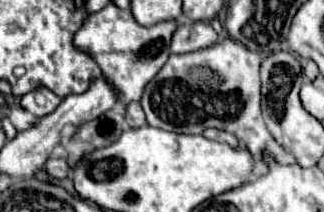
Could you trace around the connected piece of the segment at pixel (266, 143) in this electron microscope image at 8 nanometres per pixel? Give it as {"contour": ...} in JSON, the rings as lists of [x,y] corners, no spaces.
{"contour":[[[224,37],[208,49],[170,55],[154,83],[150,81],[148,87],[144,87],[140,99],[148,125],[184,135],[202,135],[208,127],[230,131],[248,147],[254,159],[254,177],[268,171],[262,161],[262,151],[270,151],[280,163],[296,163],[294,155],[284,151],[264,125],[260,113],[260,63],[262,57],[258,53],[248,51],[242,43],[236,43],[230,37]]]}

